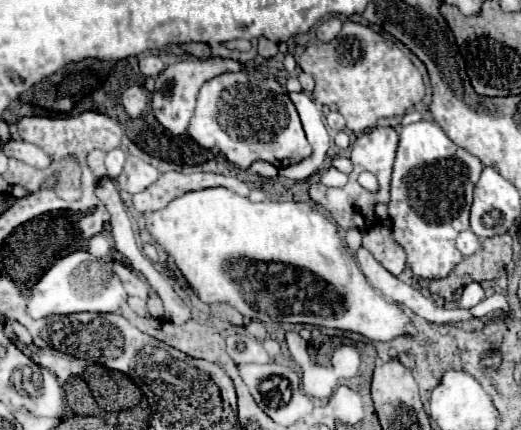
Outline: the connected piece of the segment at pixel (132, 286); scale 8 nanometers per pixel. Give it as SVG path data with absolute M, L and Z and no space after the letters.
M113 263L113 271L119 275L119 279L121 279L121 283L125 285L125 289L127 289L129 295L135 295L135 297L143 297L143 295L147 295L147 291L149 291L149 283L145 281L143 275L135 273L133 269L125 267L123 263Z

